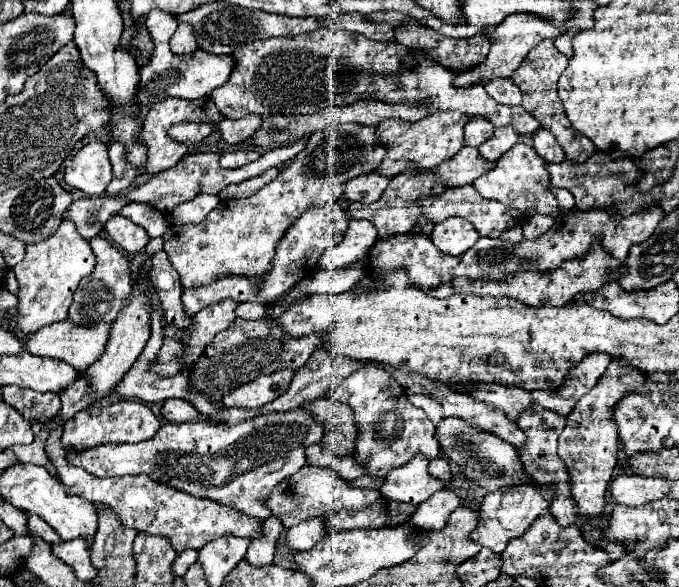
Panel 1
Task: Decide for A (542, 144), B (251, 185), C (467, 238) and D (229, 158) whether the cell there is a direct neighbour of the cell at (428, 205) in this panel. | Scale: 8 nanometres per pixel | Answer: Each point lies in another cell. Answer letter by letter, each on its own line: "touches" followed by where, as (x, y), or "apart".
A: apart
B: apart
C: touches (462, 218)
D: apart

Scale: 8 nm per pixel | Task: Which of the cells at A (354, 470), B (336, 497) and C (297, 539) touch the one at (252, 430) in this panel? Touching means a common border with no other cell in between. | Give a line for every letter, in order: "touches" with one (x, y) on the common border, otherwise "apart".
A: touches (318, 423)
B: touches (276, 485)
C: apart

